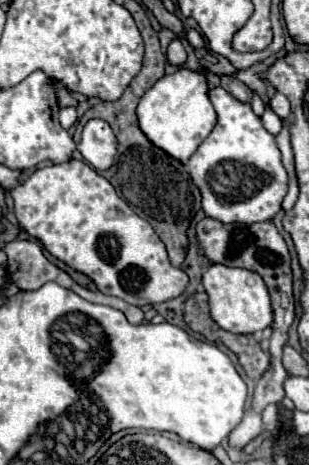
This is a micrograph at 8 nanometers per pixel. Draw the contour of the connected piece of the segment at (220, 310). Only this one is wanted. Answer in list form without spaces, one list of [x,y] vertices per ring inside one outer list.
[[[213,264],[203,274],[203,286],[205,292],[209,294],[211,316],[223,330],[233,334],[255,334],[273,324],[273,308],[269,292],[261,276],[257,276],[255,272]]]

